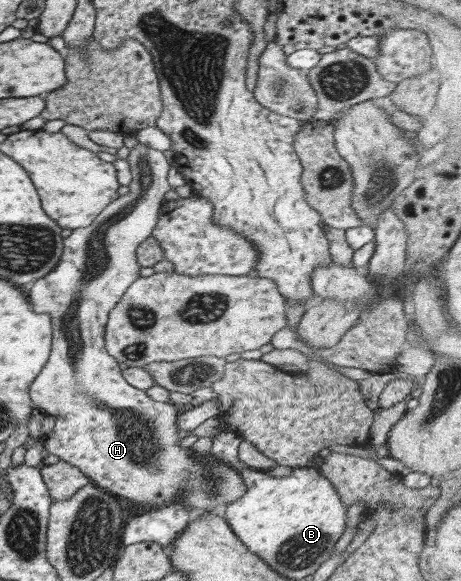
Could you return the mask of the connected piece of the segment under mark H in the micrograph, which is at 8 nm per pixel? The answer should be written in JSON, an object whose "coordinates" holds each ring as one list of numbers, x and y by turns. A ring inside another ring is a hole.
{"coordinates":[[138,143,130,150,127,161,132,177,128,185,130,192,120,196,88,227,74,229,70,236,64,238,58,263,48,275,38,279,28,293,34,303,32,309,36,309,36,313,48,313,52,317,54,329,50,359,30,385,30,397,34,407,44,409,55,421,53,430,42,438,46,451,80,468,97,487,150,509,178,499,192,514,208,511,224,517,226,507,248,491,240,474,242,469,230,466,228,462,222,462,212,455,210,458,201,458,192,448,181,447,178,443,187,432,178,428,176,421,183,409,170,401,154,401,146,394,146,390,126,382,118,360,105,347,105,329,110,311,130,285,140,278,141,265,138,264,137,249,156,227,164,196,172,189,168,184,172,163,164,156,164,152]]}

